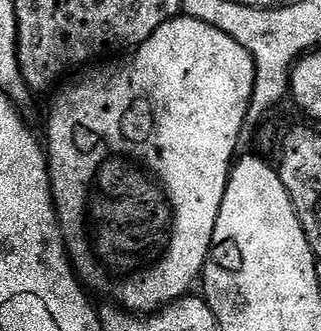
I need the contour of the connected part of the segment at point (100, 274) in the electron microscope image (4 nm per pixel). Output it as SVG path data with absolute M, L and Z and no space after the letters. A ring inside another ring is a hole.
M185 17L169 19L148 41L133 48L132 56L136 69L136 79L144 81L138 85L144 85L148 91L148 99L152 99L156 105L146 111L158 111L152 117L138 117L138 119L116 119L112 125L108 125L108 133L102 135L82 135L80 143L72 145L72 151L64 147L64 139L56 139L53 135L48 140L48 170L50 173L50 189L54 193L54 206L58 208L58 222L62 224L62 233L66 240L66 250L70 256L70 262L81 282L87 288L95 287L106 295L111 295L115 304L121 305L131 313L153 313L168 303L189 296L190 286L195 286L196 280L202 274L202 268L206 265L206 258L212 245L212 233L216 229L216 217L220 217L220 205L224 201L226 186L230 180L232 164L235 162L234 150L238 147L238 138L246 127L246 114L250 103L254 100L254 58L244 49L244 45L237 43L228 33L208 25L204 21L196 21Z

